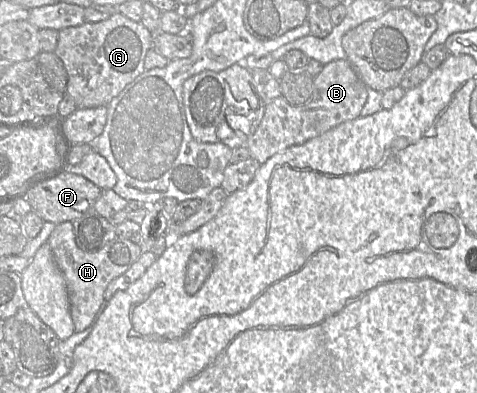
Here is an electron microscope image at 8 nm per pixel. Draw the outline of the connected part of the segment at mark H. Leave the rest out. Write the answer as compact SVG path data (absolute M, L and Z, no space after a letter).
M70 221L56 225L47 243L65 278L75 332L84 331L94 323L95 315L97 314L98 318L105 306L104 293L110 282L126 272L144 251L143 245L119 236L109 241L99 251L85 251L76 244L73 223Z

